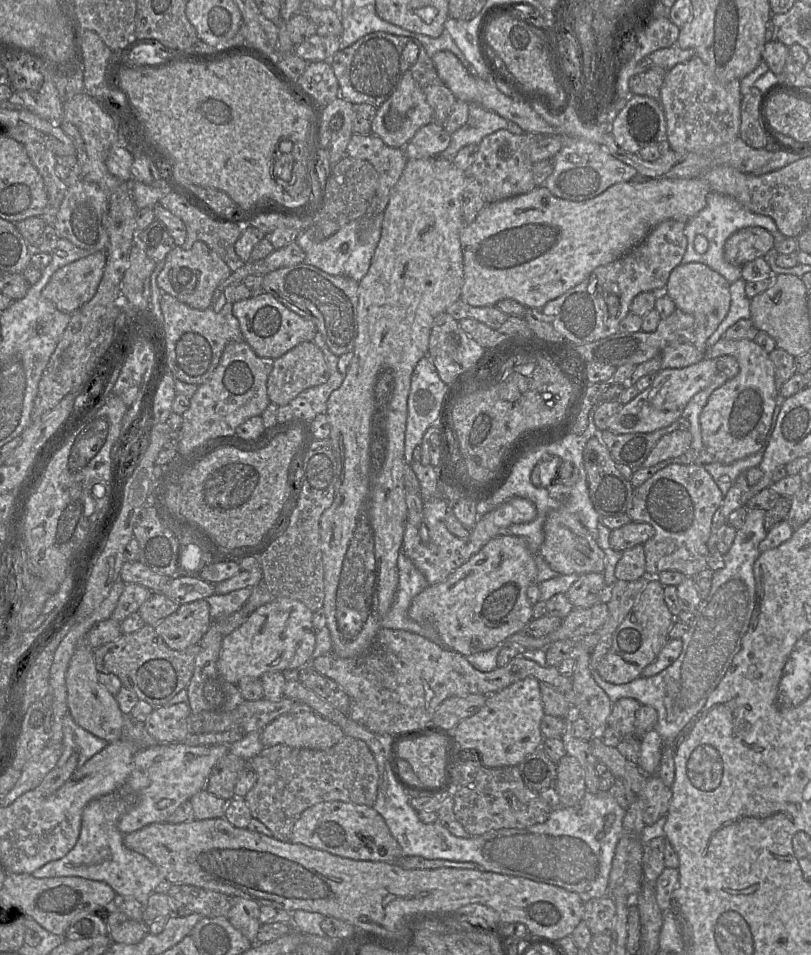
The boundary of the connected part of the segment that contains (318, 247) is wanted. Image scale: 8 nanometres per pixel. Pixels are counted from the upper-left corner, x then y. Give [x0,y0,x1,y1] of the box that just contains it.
[295,213,383,282]

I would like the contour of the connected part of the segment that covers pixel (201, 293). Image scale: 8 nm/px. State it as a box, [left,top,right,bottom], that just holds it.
[157,242,231,310]

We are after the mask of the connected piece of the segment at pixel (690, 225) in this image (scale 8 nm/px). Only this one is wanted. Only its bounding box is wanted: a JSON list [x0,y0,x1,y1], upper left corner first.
[680,191,787,284]

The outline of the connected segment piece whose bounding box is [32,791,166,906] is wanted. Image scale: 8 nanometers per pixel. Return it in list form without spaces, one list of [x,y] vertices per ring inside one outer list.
[[[115,791],[91,800],[83,809],[80,835],[74,847],[64,857],[46,863],[35,870],[32,875],[35,878],[73,876],[88,880],[103,881],[110,885],[116,894],[132,896],[143,906],[146,906],[150,895],[156,891],[163,890],[166,882],[156,865],[144,855],[128,849],[123,843],[124,834],[120,832],[117,824],[119,818],[133,803],[133,800],[119,796]]]

